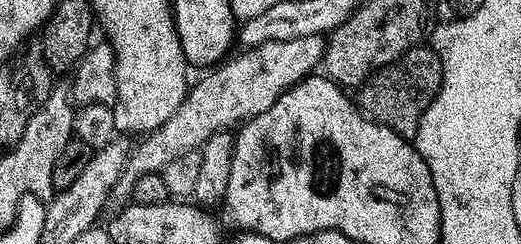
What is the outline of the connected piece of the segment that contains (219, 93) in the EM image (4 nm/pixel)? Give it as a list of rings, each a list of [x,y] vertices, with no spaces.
[[[317,35],[299,36],[297,39],[289,40],[273,40],[260,46],[244,49],[241,52],[244,54],[239,54],[236,58],[233,58],[234,56],[228,57],[226,61],[216,65],[210,72],[204,73],[207,75],[196,86],[194,83],[188,89],[181,108],[177,108],[177,112],[173,112],[173,116],[169,116],[169,120],[165,120],[165,124],[161,124],[161,128],[152,130],[150,134],[146,135],[140,141],[143,142],[140,146],[136,145],[132,149],[125,168],[115,185],[114,197],[116,199],[118,197],[124,198],[124,200],[130,199],[131,190],[137,184],[137,180],[141,180],[141,176],[162,172],[173,160],[177,160],[177,156],[181,156],[185,152],[199,150],[215,133],[238,127],[248,118],[255,118],[261,112],[273,108],[273,104],[286,90],[293,88],[302,78],[308,77],[314,71],[311,69],[322,63],[324,49],[324,39]]]

